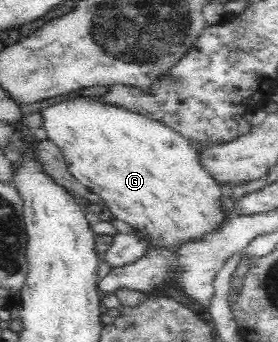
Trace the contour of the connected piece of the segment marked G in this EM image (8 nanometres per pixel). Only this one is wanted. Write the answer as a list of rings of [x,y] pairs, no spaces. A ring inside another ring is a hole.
[[[78,95],[78,97],[70,97],[58,103],[52,103],[48,107],[38,111],[41,117],[41,127],[46,131],[47,139],[58,146],[62,152],[66,163],[68,164],[69,172],[89,190],[100,195],[101,199],[107,205],[109,211],[115,216],[115,219],[120,219],[131,225],[134,229],[139,229],[142,234],[148,234],[152,238],[153,246],[174,247],[181,244],[183,241],[199,238],[201,235],[208,233],[214,229],[219,223],[222,223],[226,217],[221,214],[219,208],[219,197],[225,192],[224,188],[220,188],[216,179],[202,167],[197,154],[196,146],[190,140],[186,139],[179,131],[160,122],[160,120],[152,119],[141,112],[135,112],[123,108],[115,103],[108,102],[94,95]]]

